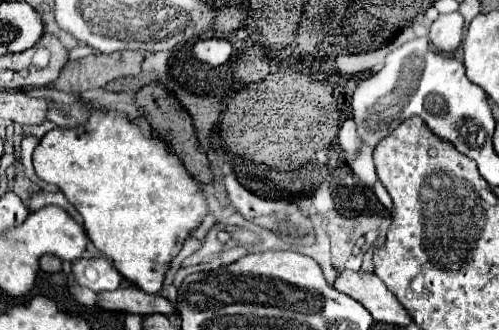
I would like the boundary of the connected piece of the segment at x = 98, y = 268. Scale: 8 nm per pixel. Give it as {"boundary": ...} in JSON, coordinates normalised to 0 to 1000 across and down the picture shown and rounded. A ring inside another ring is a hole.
{"boundary":[[[162,782],[146,794],[146,830],[154,861],[174,867],[190,885],[230,879],[242,861],[242,830],[210,782]]]}

